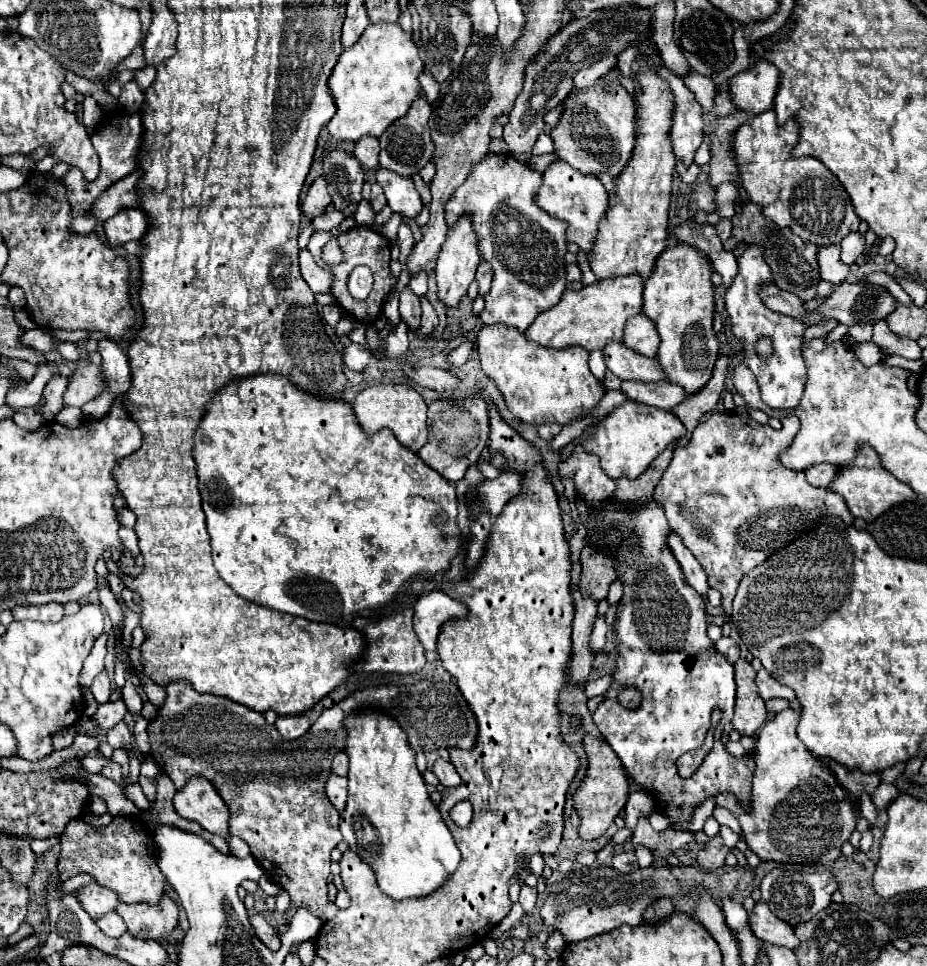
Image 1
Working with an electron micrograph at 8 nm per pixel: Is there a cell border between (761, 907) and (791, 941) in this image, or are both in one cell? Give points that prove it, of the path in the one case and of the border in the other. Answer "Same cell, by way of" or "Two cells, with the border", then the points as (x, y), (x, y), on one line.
Same cell, by way of (767, 926)

